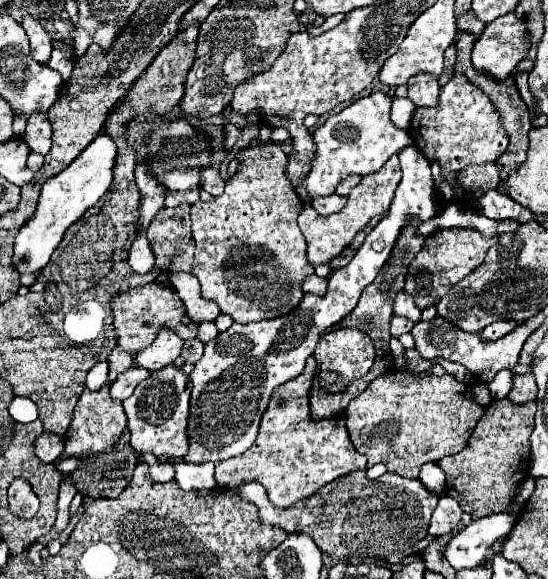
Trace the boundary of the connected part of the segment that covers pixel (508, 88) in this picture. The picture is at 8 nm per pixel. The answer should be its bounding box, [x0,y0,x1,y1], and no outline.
[456,32,532,192]

